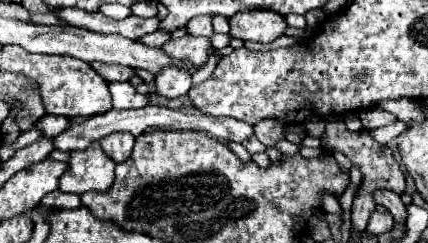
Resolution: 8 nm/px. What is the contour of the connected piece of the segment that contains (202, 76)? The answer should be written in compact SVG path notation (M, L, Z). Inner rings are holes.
M210 55L208 57L208 61L196 73L193 74L192 83L200 84L200 82L208 79L212 75L219 61L220 57L216 55Z

